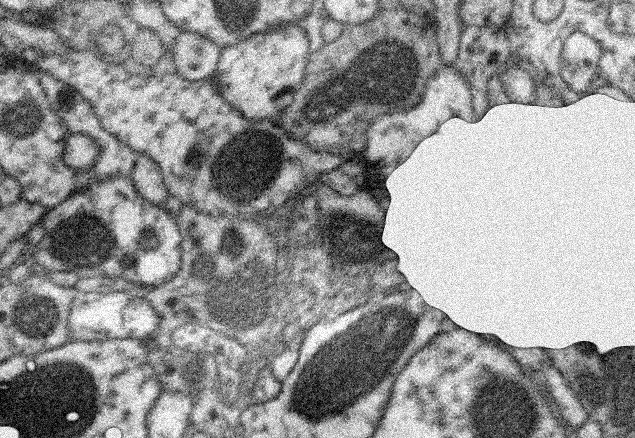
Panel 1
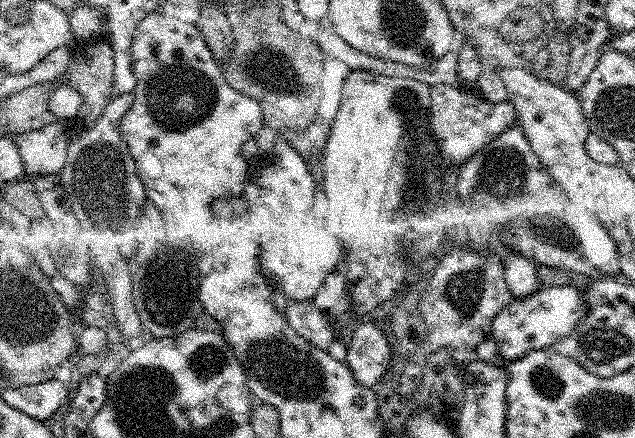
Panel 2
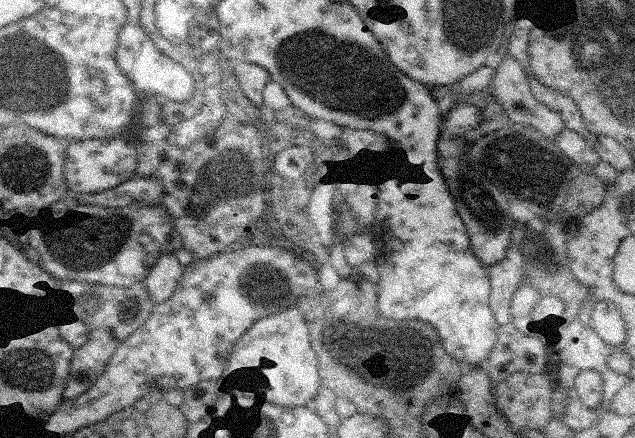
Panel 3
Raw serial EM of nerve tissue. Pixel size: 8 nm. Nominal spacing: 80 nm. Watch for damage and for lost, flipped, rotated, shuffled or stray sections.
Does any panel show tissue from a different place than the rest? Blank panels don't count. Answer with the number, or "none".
none

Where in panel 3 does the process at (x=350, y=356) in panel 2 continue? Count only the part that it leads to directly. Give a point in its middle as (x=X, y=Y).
(x=251, y=78)

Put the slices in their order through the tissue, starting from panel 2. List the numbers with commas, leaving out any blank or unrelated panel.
2, 3, 1

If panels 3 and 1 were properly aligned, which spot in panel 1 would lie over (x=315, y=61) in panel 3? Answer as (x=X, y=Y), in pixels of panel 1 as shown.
(x=325, y=389)

